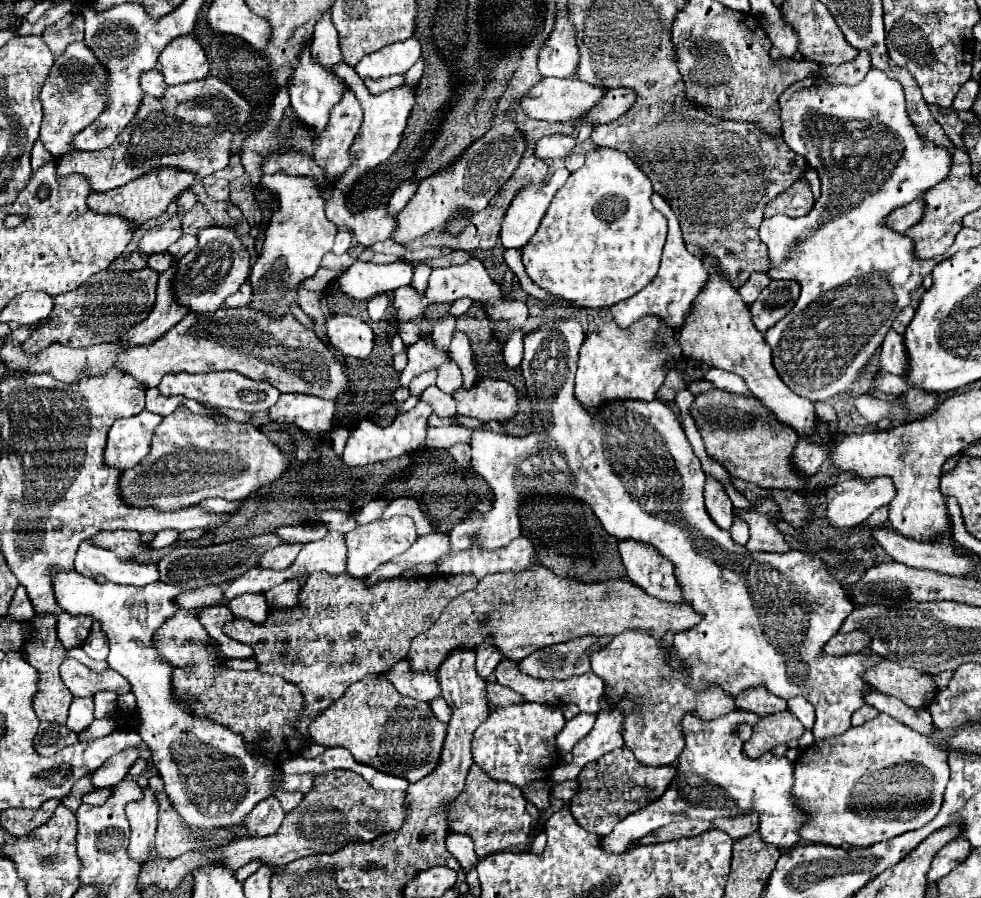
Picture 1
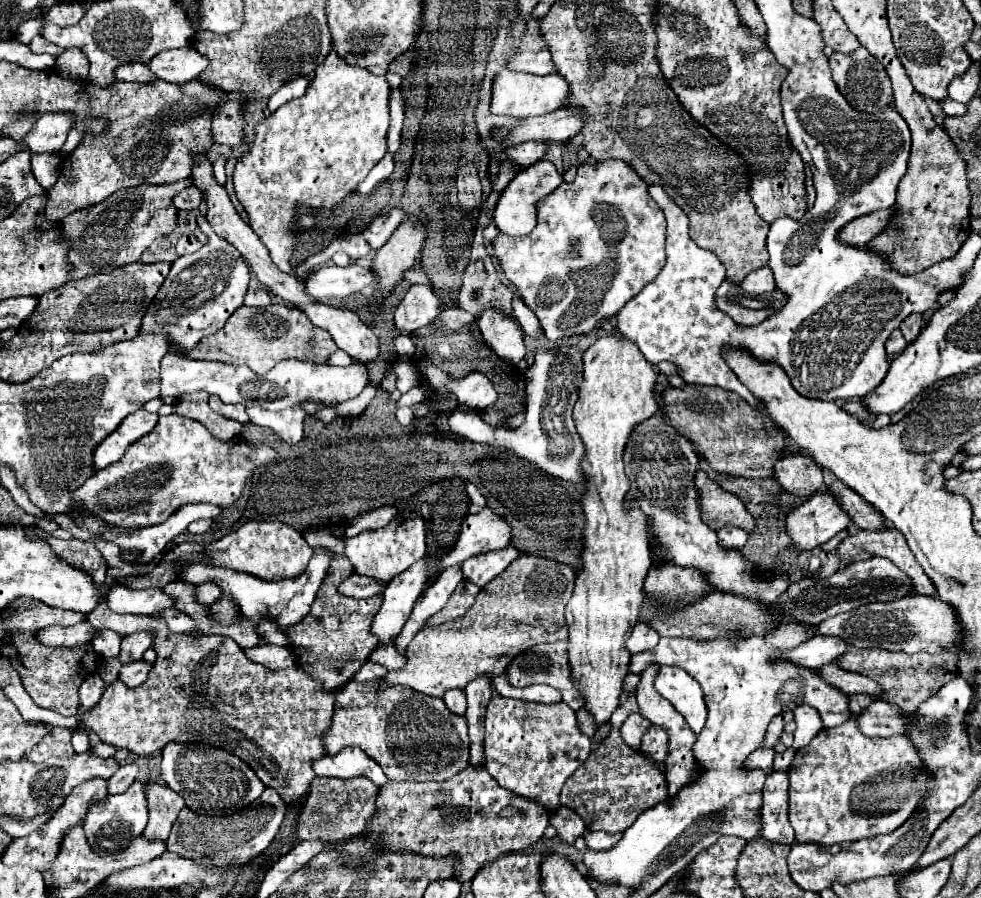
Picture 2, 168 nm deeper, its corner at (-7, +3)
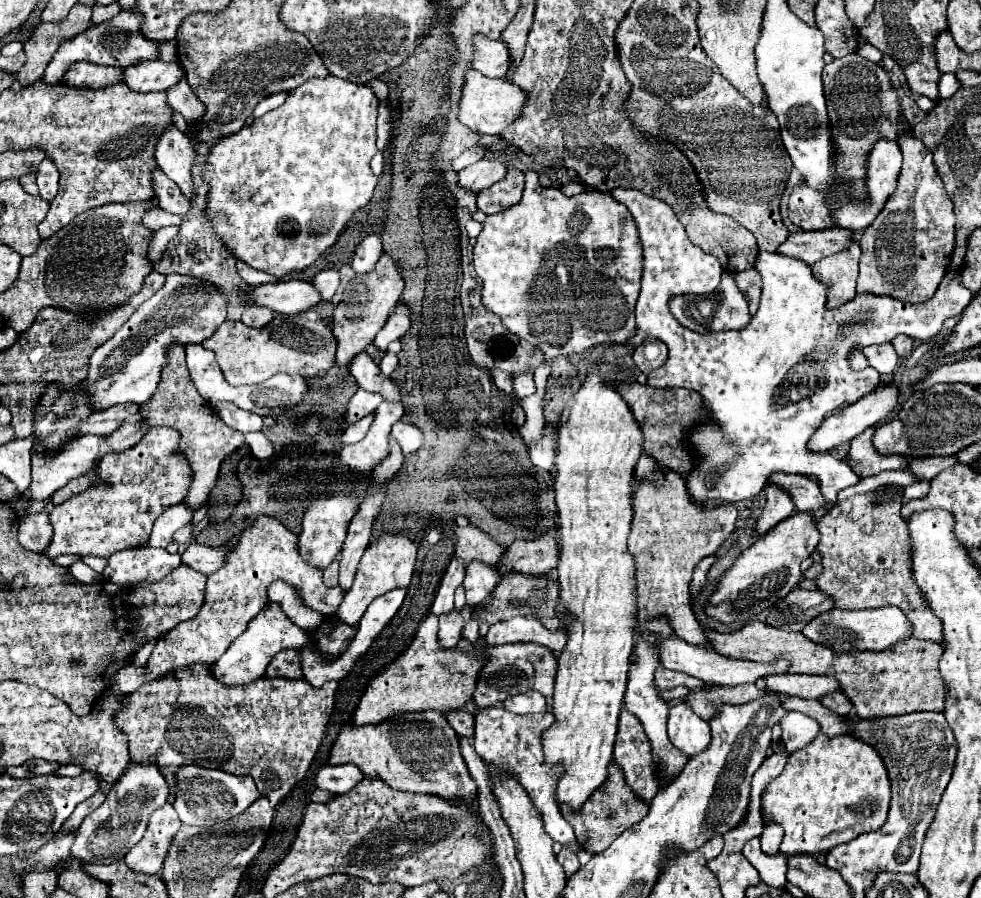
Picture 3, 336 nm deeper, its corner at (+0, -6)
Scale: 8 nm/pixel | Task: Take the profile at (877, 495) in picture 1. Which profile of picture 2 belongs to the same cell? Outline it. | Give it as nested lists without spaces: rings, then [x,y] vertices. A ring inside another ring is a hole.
[[[817,492],[787,516],[787,530],[797,550],[811,550],[829,542],[851,522],[831,492]]]

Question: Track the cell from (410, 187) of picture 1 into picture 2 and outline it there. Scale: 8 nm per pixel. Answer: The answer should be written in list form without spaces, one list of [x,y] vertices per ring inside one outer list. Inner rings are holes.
[[[393,208],[389,210],[387,214],[381,214],[377,216],[365,230],[363,230],[363,236],[367,238],[367,242],[371,244],[371,248],[381,248],[387,238],[393,234],[393,230],[401,224],[401,220],[405,218],[405,214],[401,212],[401,208]]]

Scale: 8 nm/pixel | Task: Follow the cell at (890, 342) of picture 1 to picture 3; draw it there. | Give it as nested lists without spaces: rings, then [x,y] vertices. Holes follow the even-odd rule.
[[[892,343],[864,347],[864,349],[862,349],[862,353],[866,355],[868,365],[870,365],[870,367],[874,367],[880,375],[892,375],[894,367],[896,367],[896,361],[898,361],[898,355],[894,353]]]

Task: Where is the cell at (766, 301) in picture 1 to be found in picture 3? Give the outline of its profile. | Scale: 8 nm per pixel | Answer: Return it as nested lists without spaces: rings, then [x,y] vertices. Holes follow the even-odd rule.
[[[732,273],[722,275],[722,283],[718,289],[710,295],[686,295],[686,297],[676,297],[672,303],[668,303],[672,315],[676,321],[680,321],[684,327],[696,331],[696,333],[712,333],[712,331],[730,331],[730,329],[742,329],[750,323],[750,313],[748,313],[748,303],[744,295],[738,291],[734,283]]]

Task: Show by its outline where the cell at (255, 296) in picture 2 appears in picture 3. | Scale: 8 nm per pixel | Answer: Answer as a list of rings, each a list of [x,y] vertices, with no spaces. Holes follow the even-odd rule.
[[[248,307],[242,315],[242,323],[254,329],[264,329],[272,321],[274,313],[266,307]]]

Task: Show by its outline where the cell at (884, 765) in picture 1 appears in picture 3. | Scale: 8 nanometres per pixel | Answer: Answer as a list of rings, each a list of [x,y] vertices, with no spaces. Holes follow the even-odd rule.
[[[818,733],[816,739],[812,739],[812,743],[788,755],[784,771],[772,783],[768,783],[768,787],[762,791],[760,801],[762,801],[760,809],[764,813],[762,815],[764,825],[772,821],[784,829],[780,853],[788,857],[800,853],[814,855],[814,853],[826,853],[828,849],[846,843],[858,837],[860,833],[880,829],[888,813],[890,781],[880,755],[870,745],[852,739],[852,735],[838,735],[830,739],[824,733]]]

